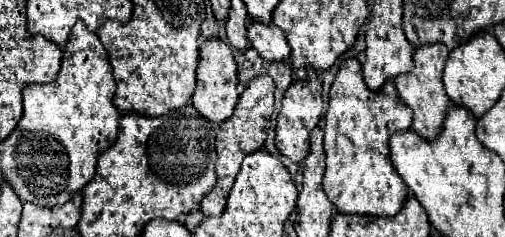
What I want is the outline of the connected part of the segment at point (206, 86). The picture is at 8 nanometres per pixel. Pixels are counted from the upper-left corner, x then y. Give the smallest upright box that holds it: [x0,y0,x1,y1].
[193,39,239,123]

